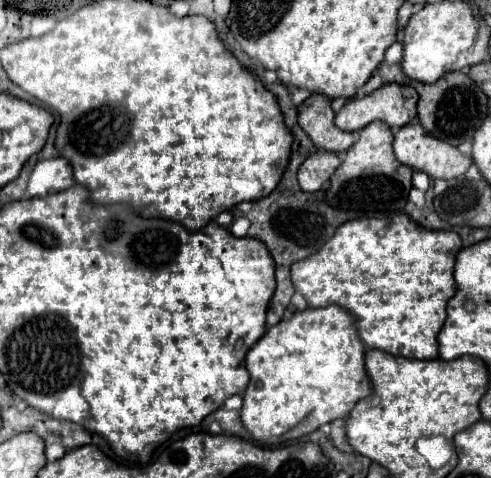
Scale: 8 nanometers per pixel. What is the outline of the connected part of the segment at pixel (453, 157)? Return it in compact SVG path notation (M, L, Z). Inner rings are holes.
M418 122L406 124L394 134L394 154L402 164L406 164L406 166L410 166L414 170L426 172L430 178L444 178L444 180L458 178L458 176L464 176L466 170L472 166L470 156L464 156L456 146L434 138Z

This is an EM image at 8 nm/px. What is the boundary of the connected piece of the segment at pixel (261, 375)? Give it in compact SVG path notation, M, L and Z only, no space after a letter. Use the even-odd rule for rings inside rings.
M340 306L296 310L292 318L280 320L276 326L268 328L246 356L250 384L244 392L244 406L240 410L242 424L256 442L278 446L314 432L322 424L346 418L358 400L374 394L364 368L364 354L366 346L358 336L356 318L348 310Z

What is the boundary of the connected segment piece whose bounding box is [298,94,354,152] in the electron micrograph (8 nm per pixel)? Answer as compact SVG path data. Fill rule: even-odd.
M310 94L310 98L304 100L300 106L298 122L302 128L308 130L308 136L312 136L320 150L344 152L354 144L354 134L340 130L334 124L336 114L330 104L332 100L328 96Z

